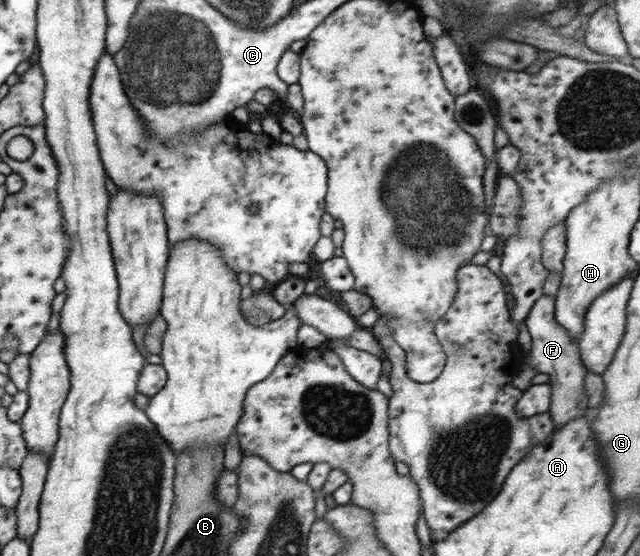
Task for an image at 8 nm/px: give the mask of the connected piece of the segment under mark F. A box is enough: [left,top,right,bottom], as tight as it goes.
[523,295,589,430]

